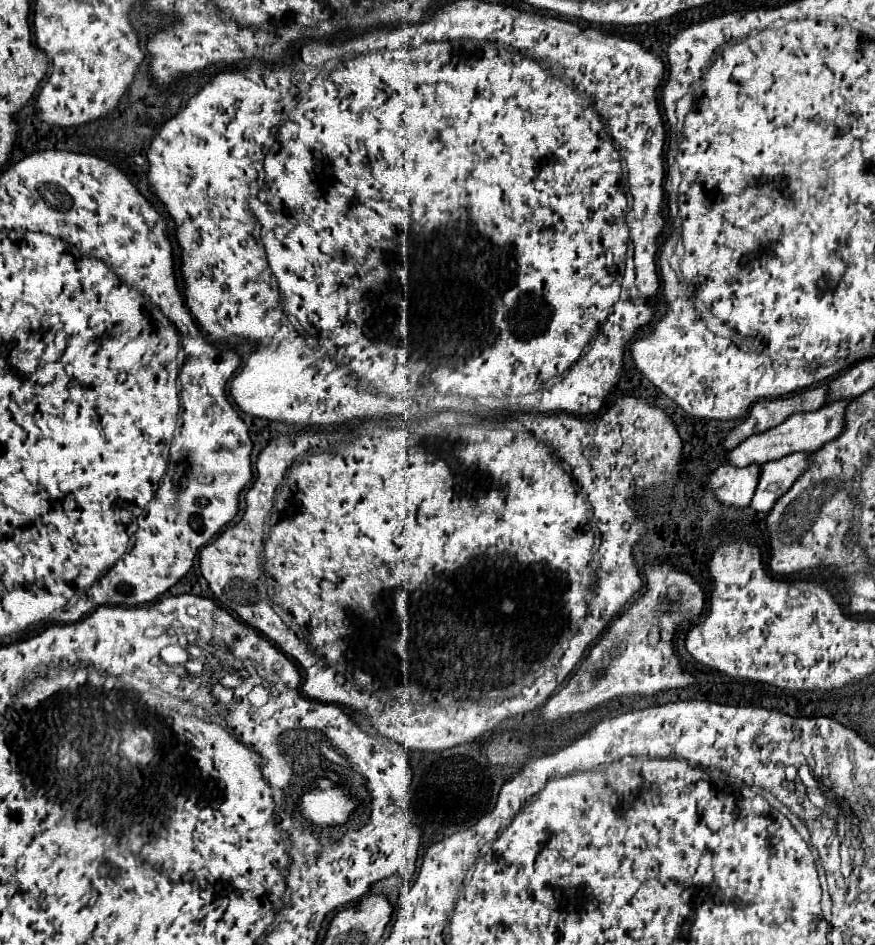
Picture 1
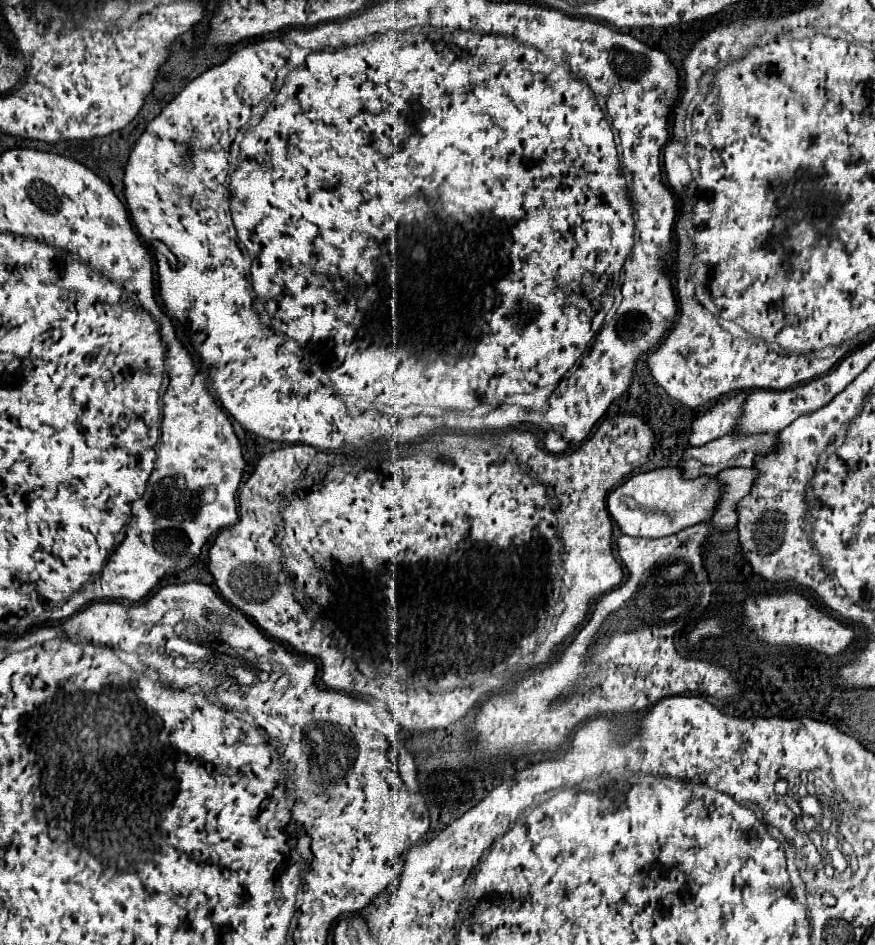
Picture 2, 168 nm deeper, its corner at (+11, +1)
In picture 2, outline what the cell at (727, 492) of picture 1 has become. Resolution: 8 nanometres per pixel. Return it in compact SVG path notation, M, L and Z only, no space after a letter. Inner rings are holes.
M664 467L630 477L624 485L608 495L608 511L624 535L632 537L666 537L684 527L692 527L708 519L720 497L720 483L712 477L698 477L694 481L680 479L676 467Z

